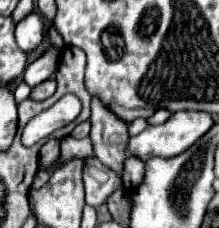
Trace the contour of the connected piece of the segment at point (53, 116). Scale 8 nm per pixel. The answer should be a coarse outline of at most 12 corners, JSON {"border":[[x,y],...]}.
{"border":[[63,96],[33,117],[21,141],[31,147],[74,121],[82,105]]}

